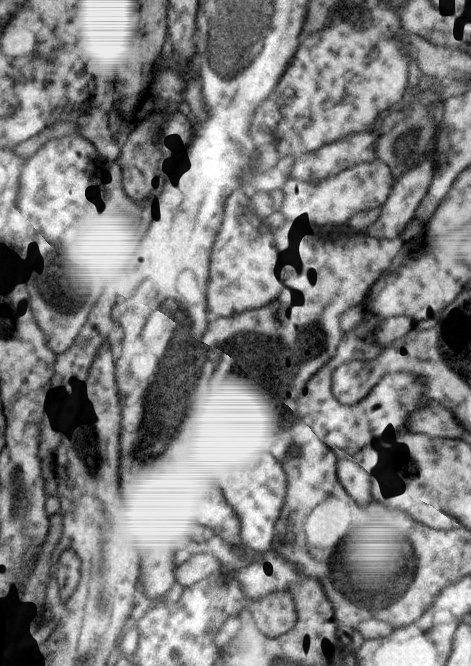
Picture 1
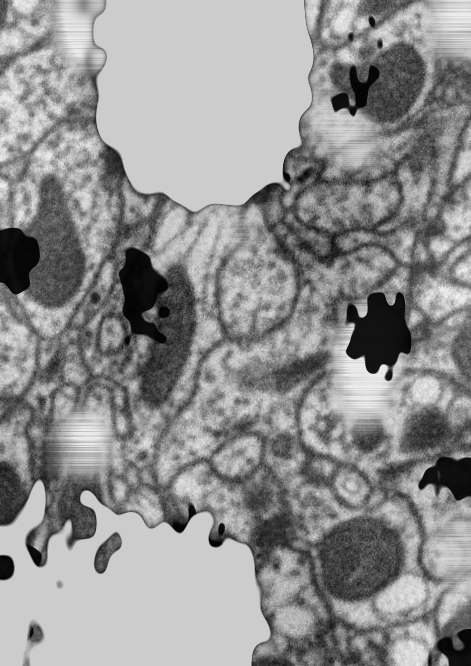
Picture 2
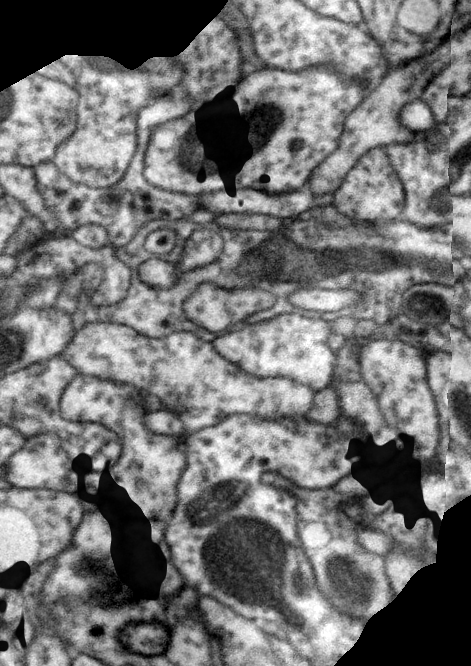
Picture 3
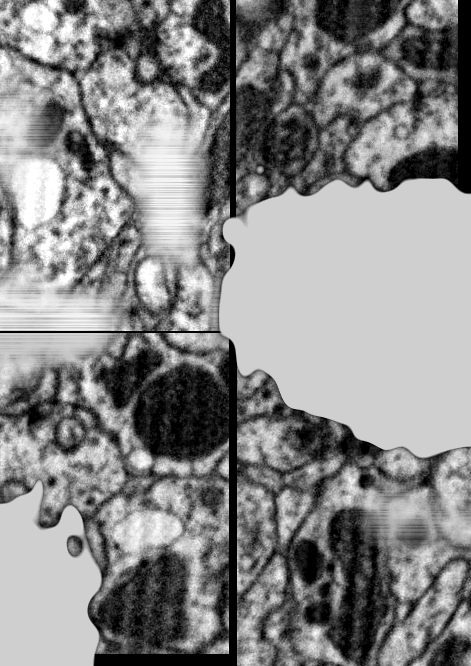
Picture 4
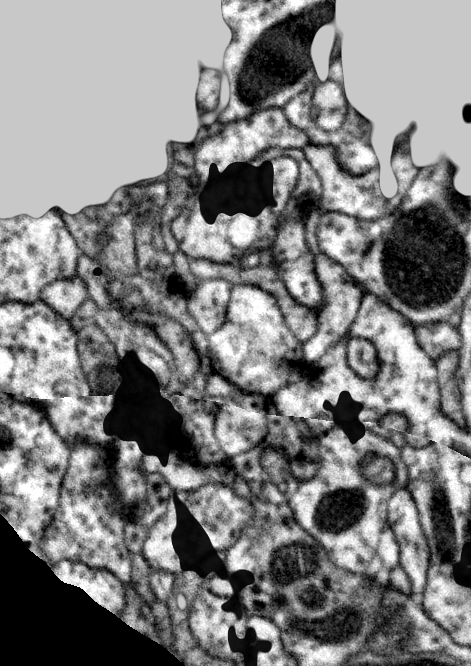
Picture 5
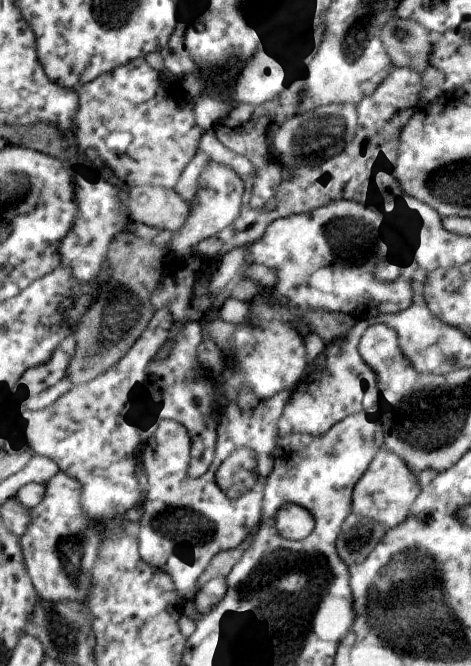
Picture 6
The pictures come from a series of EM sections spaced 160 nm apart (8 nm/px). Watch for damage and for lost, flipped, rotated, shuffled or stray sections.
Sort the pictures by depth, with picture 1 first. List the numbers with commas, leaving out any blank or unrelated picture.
1, 2, 3, 4, 5, 6

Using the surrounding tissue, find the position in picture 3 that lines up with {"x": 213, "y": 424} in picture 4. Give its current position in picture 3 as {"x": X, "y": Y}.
{"x": 251, "y": 589}

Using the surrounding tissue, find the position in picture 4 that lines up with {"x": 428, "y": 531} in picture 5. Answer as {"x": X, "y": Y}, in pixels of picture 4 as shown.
{"x": 462, "y": 610}

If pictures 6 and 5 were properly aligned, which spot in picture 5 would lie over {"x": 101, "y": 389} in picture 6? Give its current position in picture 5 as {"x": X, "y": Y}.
{"x": 192, "y": 469}

